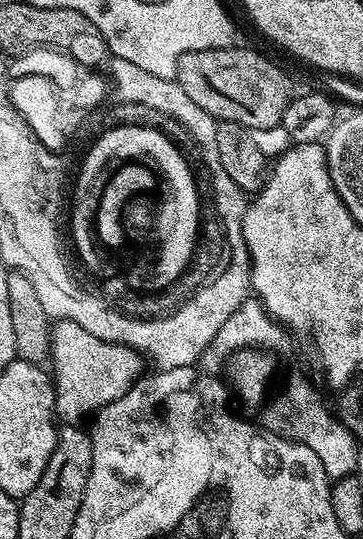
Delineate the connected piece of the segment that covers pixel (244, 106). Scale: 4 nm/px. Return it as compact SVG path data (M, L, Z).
M235 48L193 50L181 55L176 65L179 86L216 122L232 121L248 131L276 128L293 96L290 79L257 50Z

